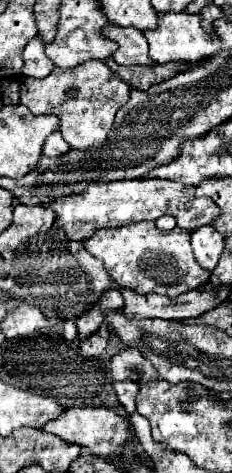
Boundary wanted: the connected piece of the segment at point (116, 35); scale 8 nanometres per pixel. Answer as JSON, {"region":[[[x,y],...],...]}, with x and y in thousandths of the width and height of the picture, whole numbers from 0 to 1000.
{"region":[[[461,53],[461,57],[444,57],[444,70],[461,74],[461,82],[478,82],[513,95],[504,112],[487,112],[487,125],[513,137],[651,137],[659,133],[634,116],[642,95],[634,95],[616,66],[599,66],[582,57]]]}

